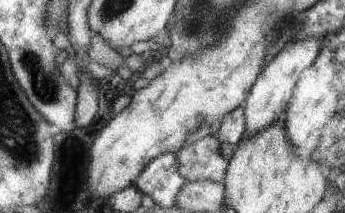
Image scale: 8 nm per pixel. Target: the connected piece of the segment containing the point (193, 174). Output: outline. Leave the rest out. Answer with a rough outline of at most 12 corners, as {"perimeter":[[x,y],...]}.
{"perimeter":[[216,135],[177,155],[190,181],[225,182],[228,159]]}

